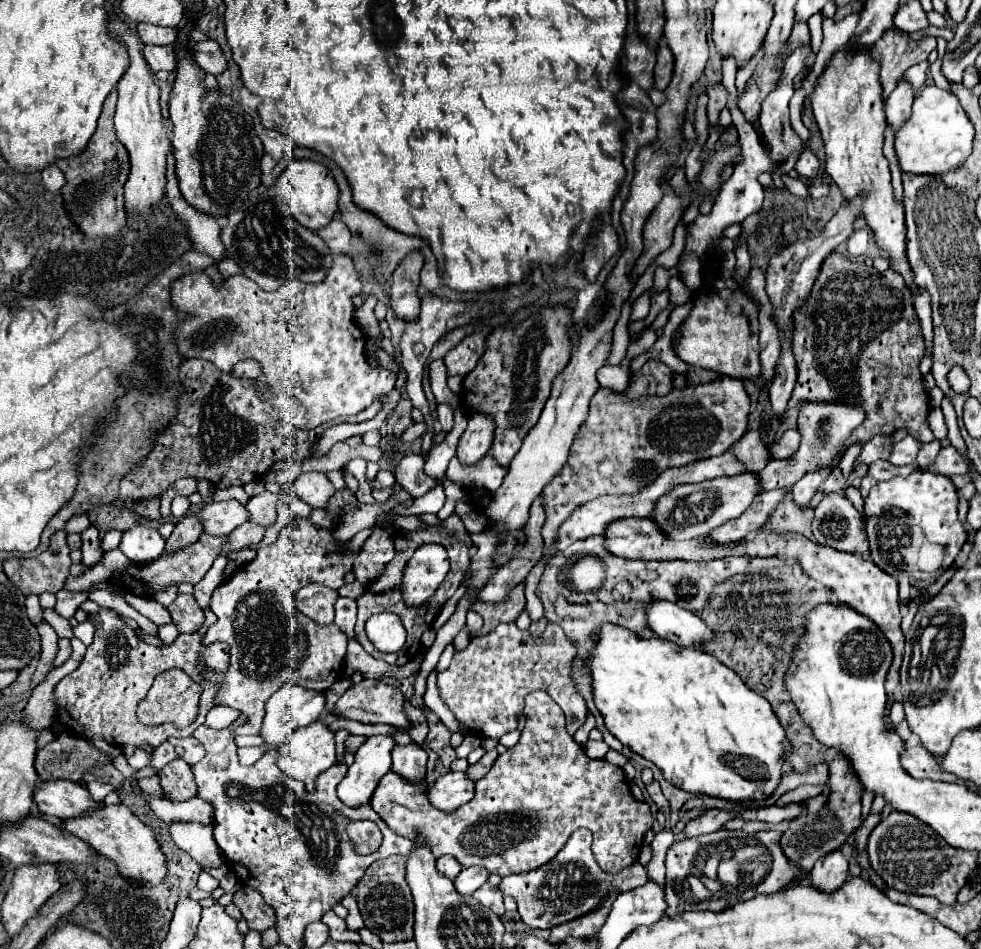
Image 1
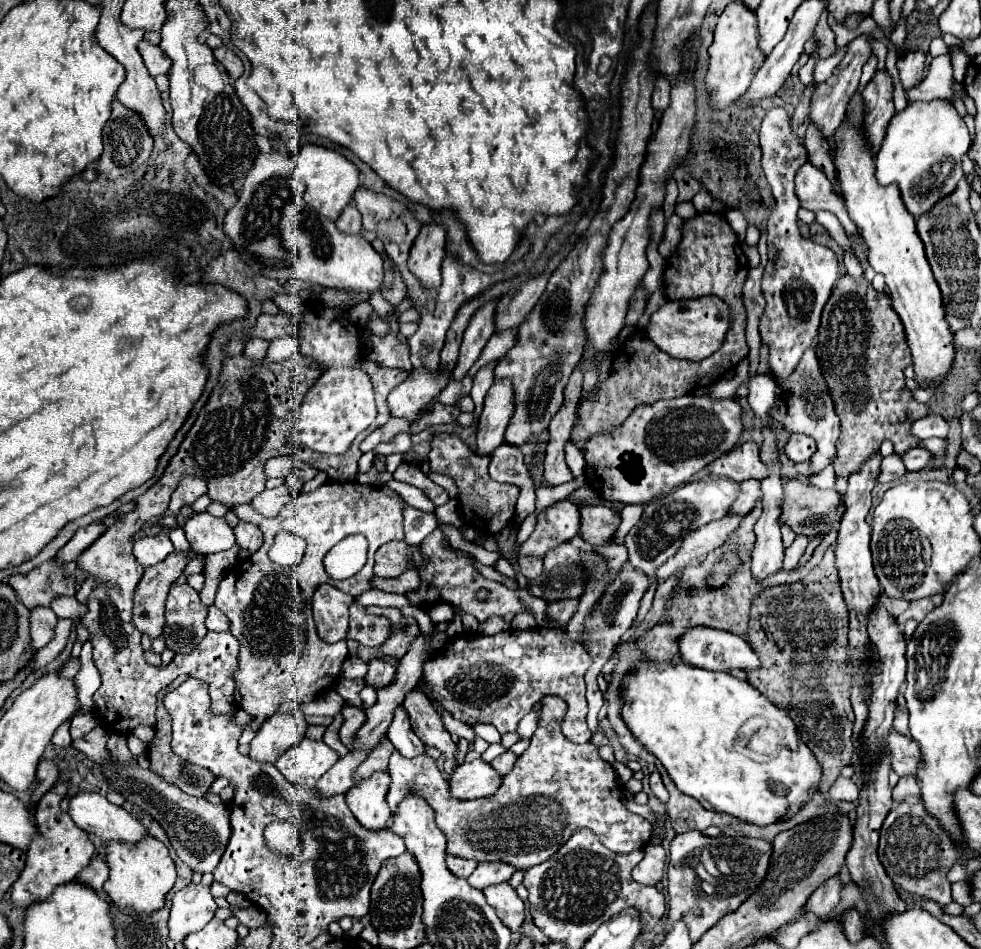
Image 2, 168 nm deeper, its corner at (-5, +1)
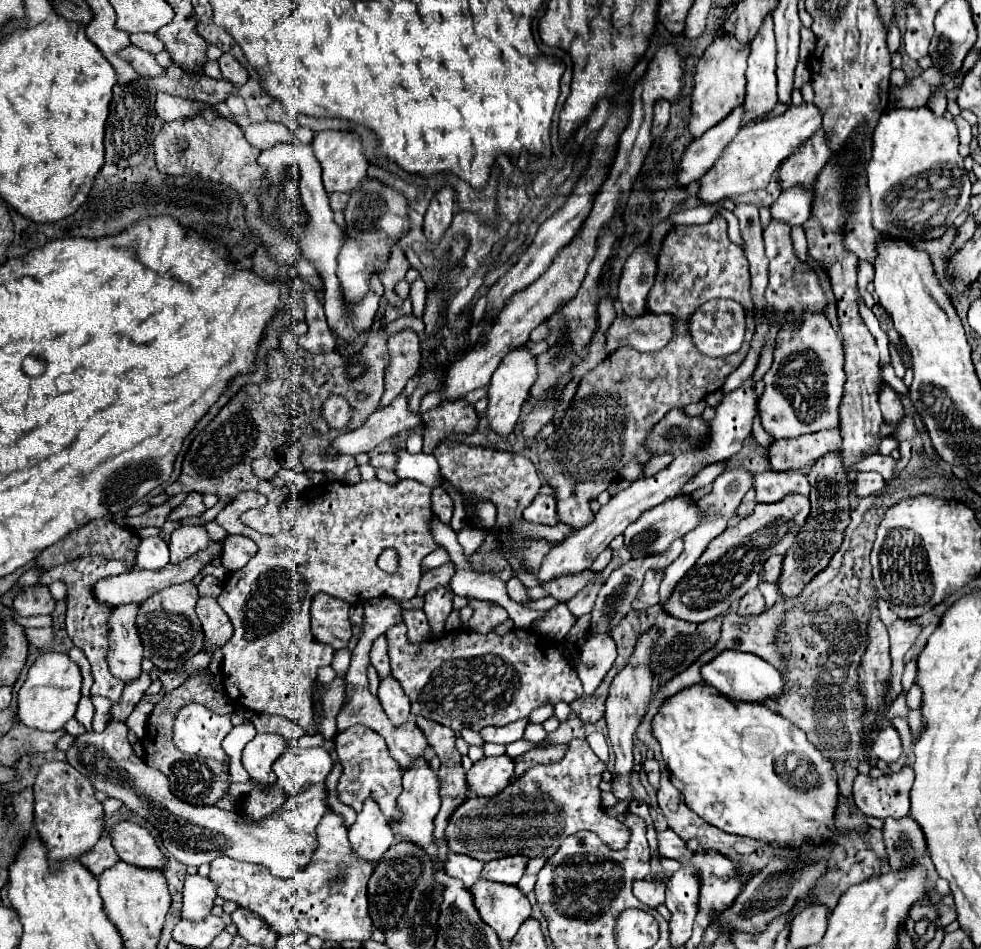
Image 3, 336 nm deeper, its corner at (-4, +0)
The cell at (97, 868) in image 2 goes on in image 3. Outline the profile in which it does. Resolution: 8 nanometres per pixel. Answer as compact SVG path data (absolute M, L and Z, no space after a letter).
M103 835L93 849L89 849L87 853L83 853L83 857L79 859L95 877L99 877L105 869L113 867L119 861L119 855L115 853L113 845L111 845L111 837Z

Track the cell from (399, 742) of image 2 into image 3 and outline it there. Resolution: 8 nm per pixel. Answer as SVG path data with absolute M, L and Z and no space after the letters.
M389 675L385 679L379 679L377 697L381 699L381 705L387 713L387 717L393 721L393 725L401 725L409 719L409 701L407 701L407 695L403 693L399 681L395 681L395 677Z

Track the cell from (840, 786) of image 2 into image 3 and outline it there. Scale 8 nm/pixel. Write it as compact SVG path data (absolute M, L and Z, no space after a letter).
M903 767L899 773L881 777L857 775L853 785L855 805L869 817L901 819L909 815L909 793L913 787L913 769Z

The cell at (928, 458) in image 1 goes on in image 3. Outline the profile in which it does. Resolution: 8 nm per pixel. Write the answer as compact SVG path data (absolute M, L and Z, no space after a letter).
M873 453L873 455L867 455L863 457L859 463L855 463L853 467L843 467L845 473L867 473L867 471L875 471L879 473L883 479L891 479L893 477L893 465L895 465L895 459L893 457L883 457L879 453Z

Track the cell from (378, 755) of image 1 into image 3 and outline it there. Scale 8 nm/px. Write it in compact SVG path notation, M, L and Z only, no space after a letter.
M373 799L363 803L363 811L349 829L349 841L355 857L371 861L373 865L379 863L379 857L395 843L395 835Z

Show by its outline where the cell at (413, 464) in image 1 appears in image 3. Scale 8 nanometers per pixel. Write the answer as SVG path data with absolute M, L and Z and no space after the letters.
M435 487L433 495L431 495L431 501L433 501L433 513L435 513L435 517L441 523L449 525L451 515L453 515L453 499L449 497L449 493L445 489L441 489L441 487Z

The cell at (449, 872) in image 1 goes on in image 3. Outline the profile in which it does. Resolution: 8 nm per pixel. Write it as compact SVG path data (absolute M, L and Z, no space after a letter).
M449 853L449 859L445 863L445 873L449 877L455 877L455 879L461 879L465 887L471 887L479 875L481 875L481 869L483 869L483 861L477 861L469 855L459 855L459 853Z

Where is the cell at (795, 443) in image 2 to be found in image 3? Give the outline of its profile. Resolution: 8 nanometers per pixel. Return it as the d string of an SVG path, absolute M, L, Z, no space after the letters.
M827 429L797 439L775 441L769 449L769 461L775 471L805 469L827 453L841 453L839 429Z

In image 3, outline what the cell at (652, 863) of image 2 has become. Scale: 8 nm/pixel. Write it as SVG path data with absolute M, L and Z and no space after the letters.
M635 881L633 885L633 895L645 903L647 907L655 909L663 903L665 897L665 883L655 883L655 881Z

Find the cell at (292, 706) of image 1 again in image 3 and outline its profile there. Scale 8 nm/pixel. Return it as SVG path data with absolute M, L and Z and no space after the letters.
M265 733L265 735L255 735L255 739L251 739L245 745L241 761L251 781L261 785L273 785L277 781L275 773L271 771L271 765L287 749L287 743L289 741L281 735Z

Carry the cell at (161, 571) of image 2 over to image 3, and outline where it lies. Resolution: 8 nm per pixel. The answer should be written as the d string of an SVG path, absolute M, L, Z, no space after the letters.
M121 605L111 611L109 617L109 653L107 665L113 677L119 677L123 683L135 681L141 675L143 645L135 627L135 613L139 605Z

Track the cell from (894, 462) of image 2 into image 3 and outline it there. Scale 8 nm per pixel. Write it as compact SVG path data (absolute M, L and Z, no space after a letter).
M859 473L855 479L853 479L853 485L851 485L851 493L855 497L869 497L873 493L877 493L881 487L883 487L885 479L879 475L879 473Z

